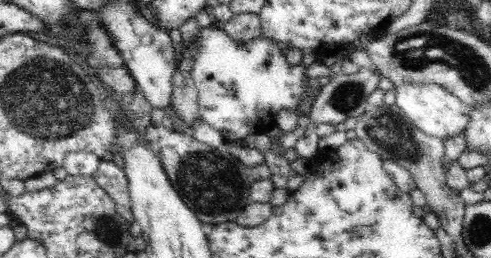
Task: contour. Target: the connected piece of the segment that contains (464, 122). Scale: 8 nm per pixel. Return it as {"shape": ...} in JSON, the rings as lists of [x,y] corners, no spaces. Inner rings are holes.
{"shape":[[[401,83],[401,86],[395,88],[395,97],[397,107],[427,136],[435,136],[444,141],[449,137],[465,134],[469,126],[471,108],[440,84]]]}

